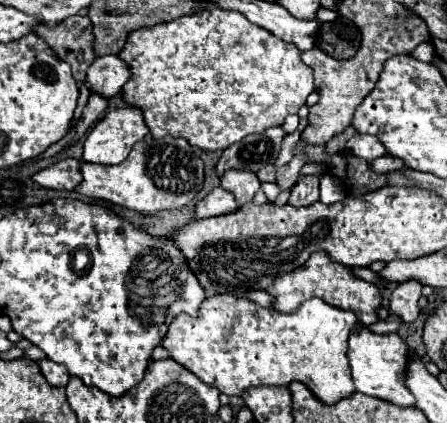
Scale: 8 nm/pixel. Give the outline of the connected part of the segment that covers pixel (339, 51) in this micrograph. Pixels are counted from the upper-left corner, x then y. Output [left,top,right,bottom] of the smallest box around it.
[316,18,360,60]

